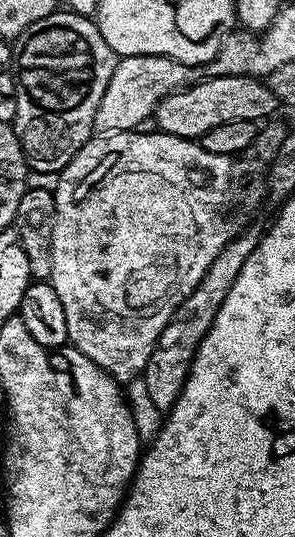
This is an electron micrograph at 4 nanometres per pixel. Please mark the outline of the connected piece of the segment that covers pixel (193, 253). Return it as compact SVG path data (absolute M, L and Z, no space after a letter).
M155 130L152 133L111 132L95 135L68 162L68 166L57 173L58 188L53 189L56 202L56 222L52 230L52 274L48 283L54 287L60 302L64 306L64 318L68 322L68 341L80 354L84 354L96 366L100 366L109 376L119 382L129 382L141 377L152 358L152 350L176 309L184 298L200 286L200 278L216 262L216 256L230 240L235 240L238 233L247 227L254 216L254 211L268 196L268 180L261 167L254 167L248 161L235 159L233 156L208 154L201 143L185 136L173 136L167 132Z

